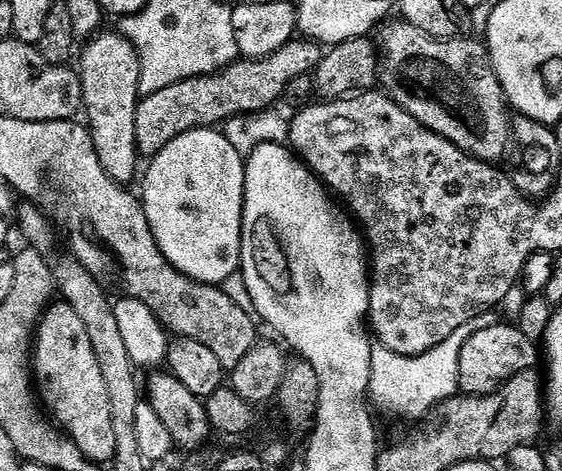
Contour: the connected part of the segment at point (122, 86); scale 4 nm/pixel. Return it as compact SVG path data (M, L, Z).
M100 31L87 42L84 54L78 64L80 86L84 92L83 112L88 112L86 125L92 132L94 147L97 149L98 160L102 171L110 179L130 183L137 180L136 157L136 103L138 92L136 84L141 84L139 56L135 47L120 31L106 33Z

